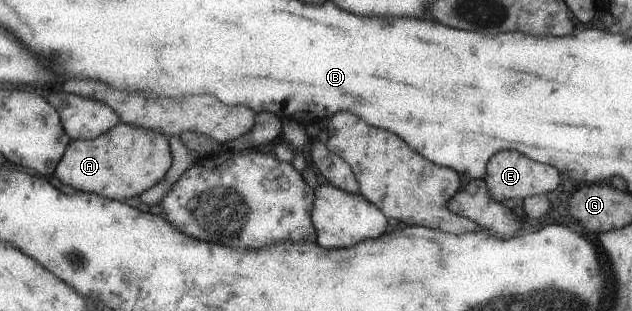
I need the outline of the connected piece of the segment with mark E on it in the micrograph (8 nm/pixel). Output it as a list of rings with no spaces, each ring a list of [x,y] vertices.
[[[499,151],[488,159],[483,180],[487,184],[489,195],[497,202],[512,197],[523,199],[527,196],[553,192],[553,189],[559,185],[557,170],[553,166],[533,161],[516,151]]]

